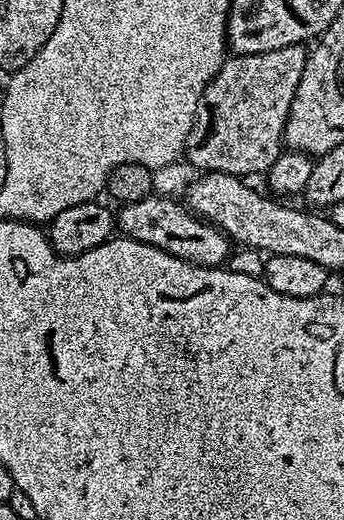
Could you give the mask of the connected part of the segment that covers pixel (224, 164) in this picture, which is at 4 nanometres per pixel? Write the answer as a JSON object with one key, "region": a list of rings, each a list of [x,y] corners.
{"region":[[[304,45],[275,48],[275,52],[233,54],[226,57],[219,72],[205,87],[203,102],[206,107],[209,105],[209,131],[197,143],[194,141],[188,147],[189,165],[198,171],[214,174],[264,175],[283,153],[287,116],[291,112],[291,100],[295,100],[295,88],[299,88],[299,76],[303,76],[306,57],[307,50]]]}

